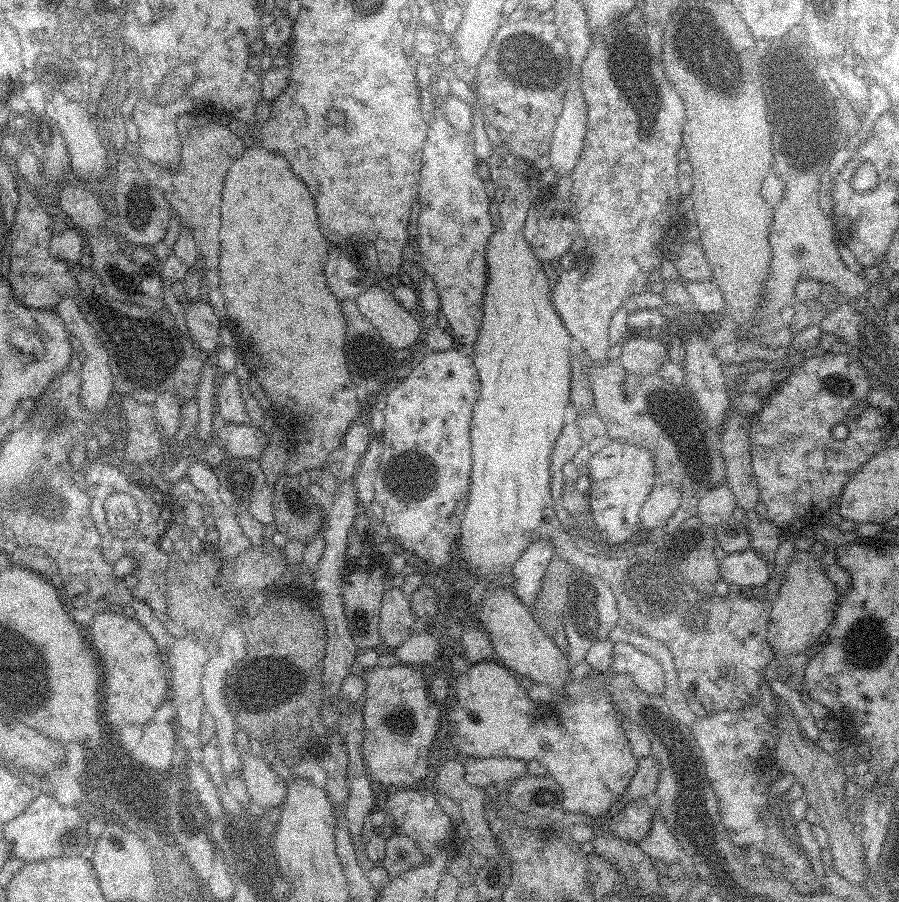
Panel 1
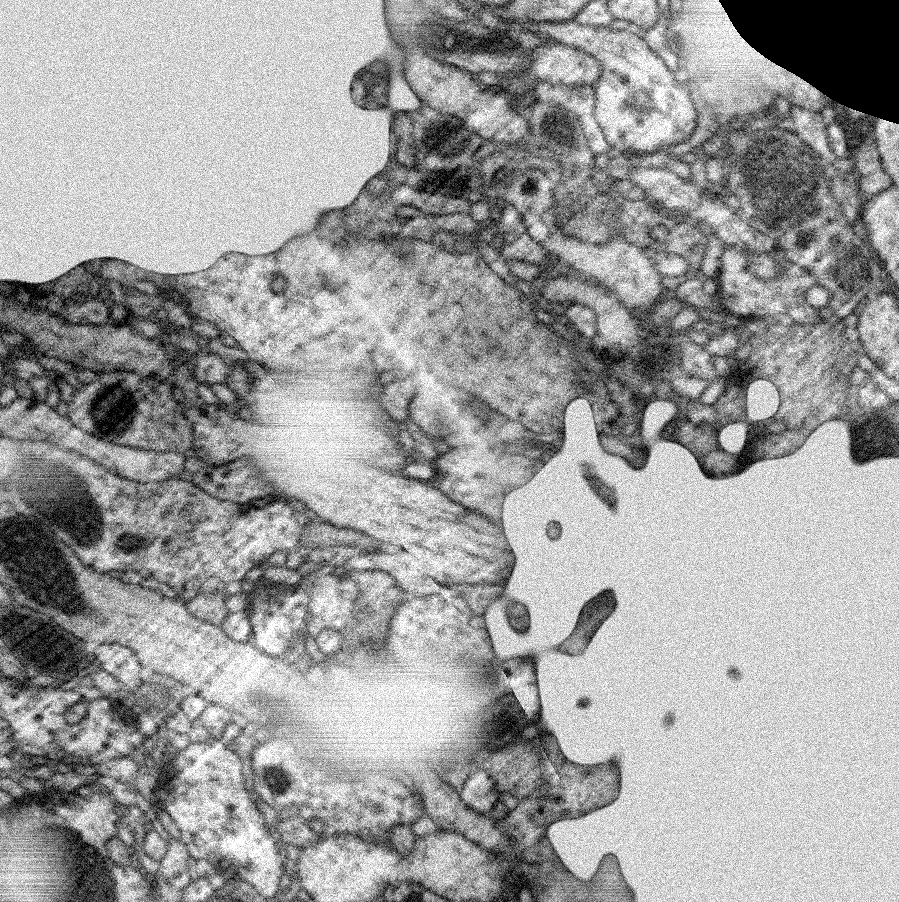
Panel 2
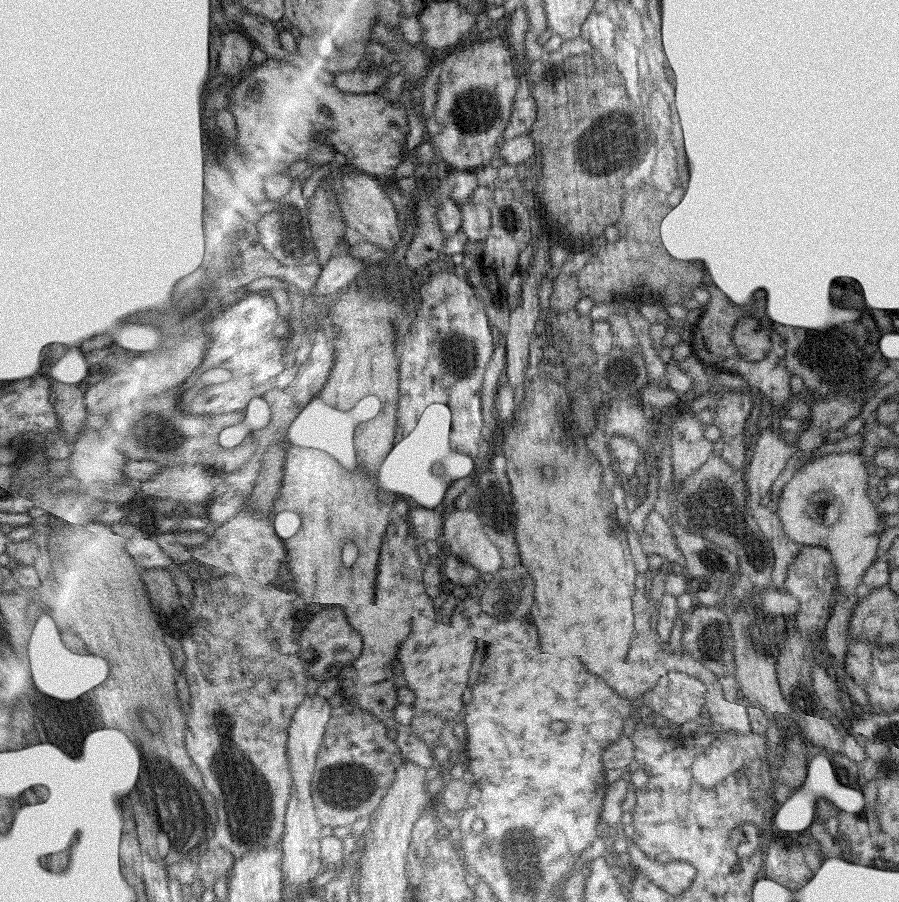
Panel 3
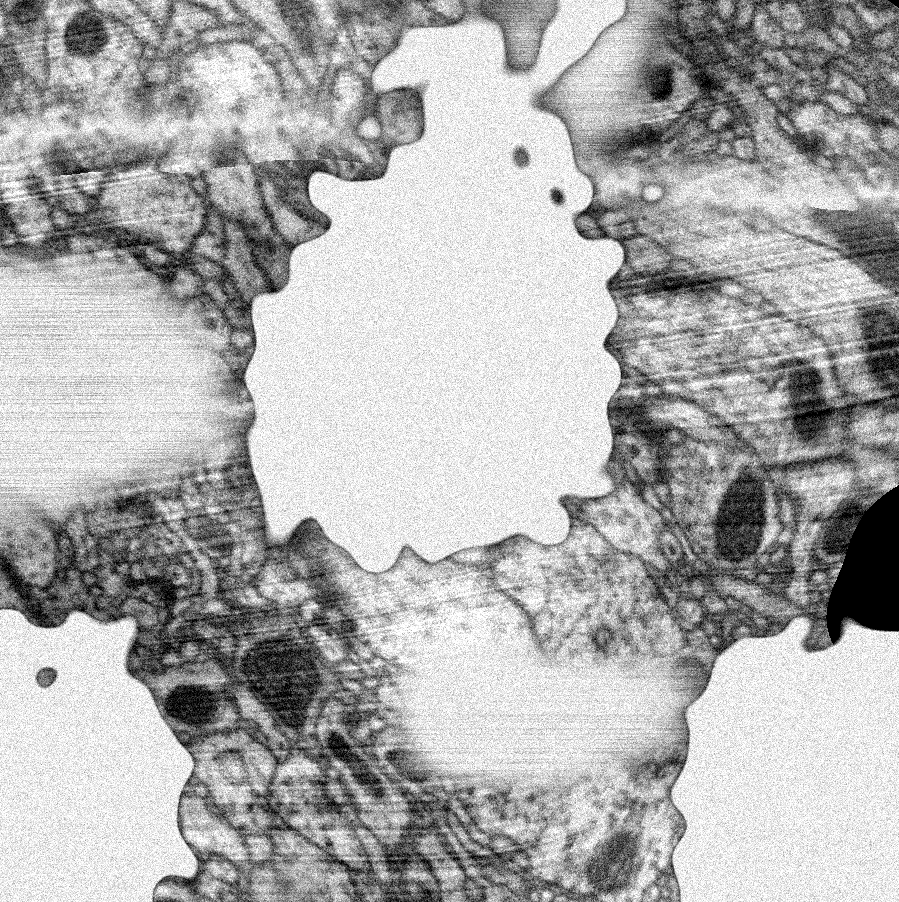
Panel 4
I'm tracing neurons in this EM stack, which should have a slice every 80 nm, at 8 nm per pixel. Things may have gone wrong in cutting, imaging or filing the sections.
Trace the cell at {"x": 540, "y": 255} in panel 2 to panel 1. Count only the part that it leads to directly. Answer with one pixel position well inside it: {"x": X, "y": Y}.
{"x": 204, "y": 325}

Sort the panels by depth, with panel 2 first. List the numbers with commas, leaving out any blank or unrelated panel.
2, 3, 1, 4

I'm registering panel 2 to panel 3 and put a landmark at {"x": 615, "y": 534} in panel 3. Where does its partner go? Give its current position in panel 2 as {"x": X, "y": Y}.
{"x": 503, "y": 297}

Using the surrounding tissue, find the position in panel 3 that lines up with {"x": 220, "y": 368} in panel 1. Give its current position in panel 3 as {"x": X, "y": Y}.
{"x": 637, "y": 491}

